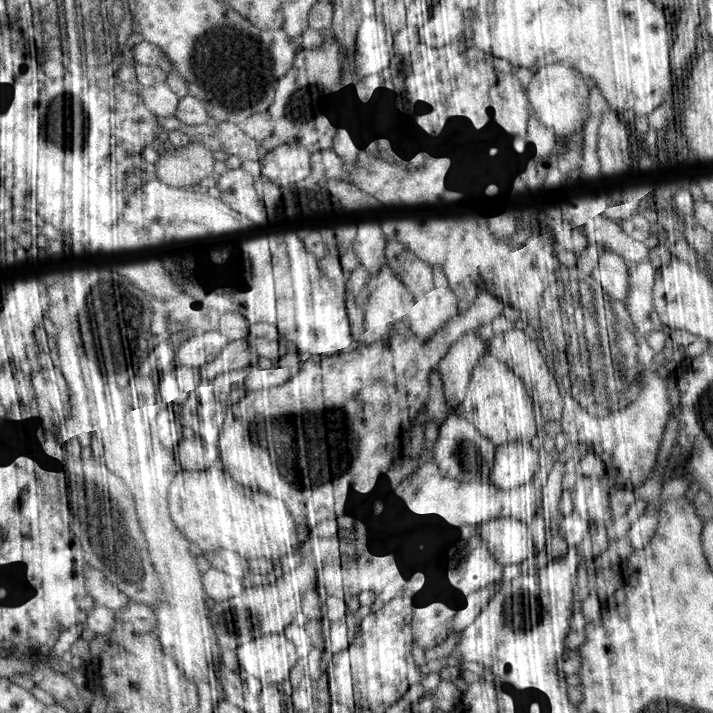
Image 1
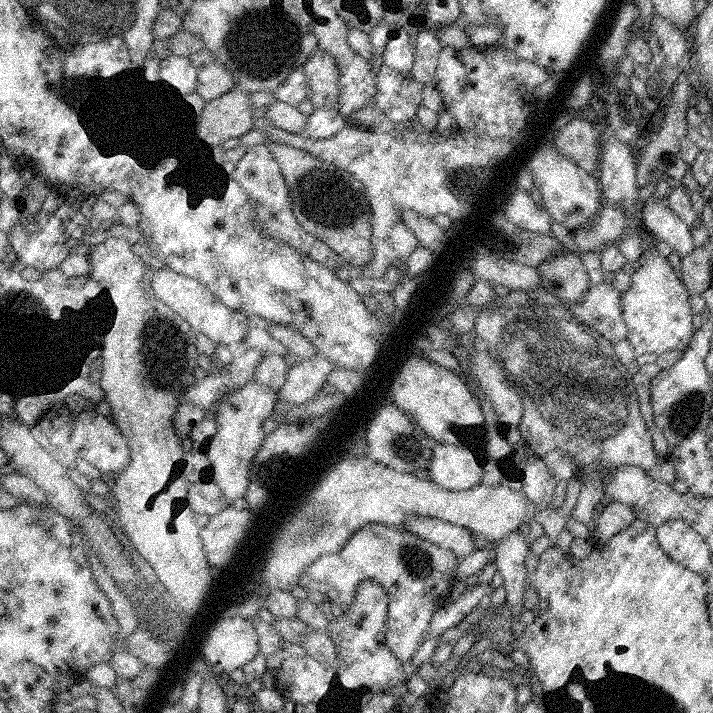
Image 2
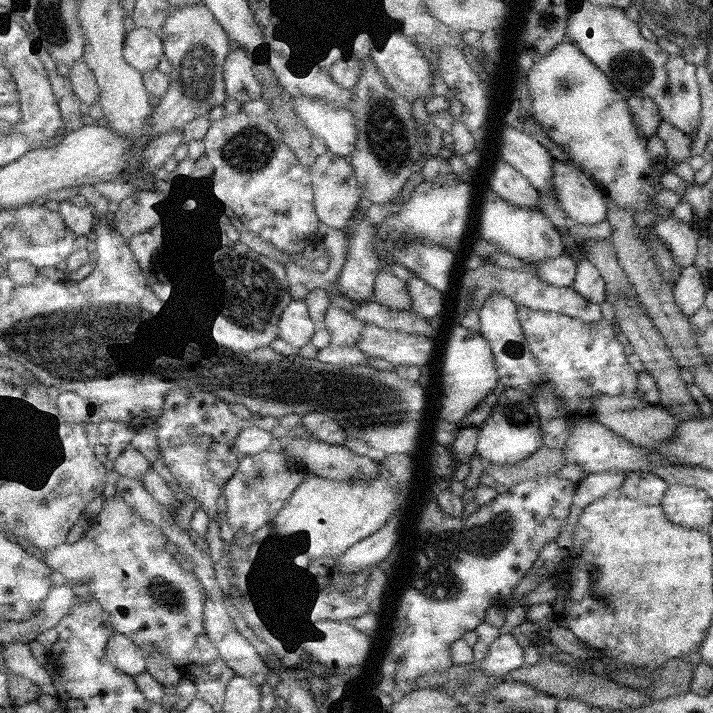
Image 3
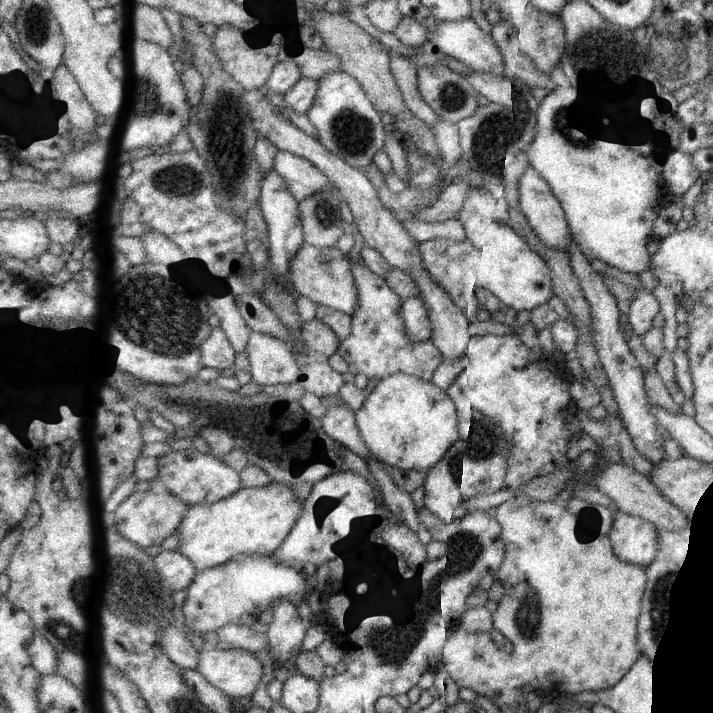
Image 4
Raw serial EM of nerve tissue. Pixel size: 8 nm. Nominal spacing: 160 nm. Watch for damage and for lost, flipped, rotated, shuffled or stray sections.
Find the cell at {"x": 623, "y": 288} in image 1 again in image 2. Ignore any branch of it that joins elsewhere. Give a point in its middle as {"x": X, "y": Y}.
{"x": 563, "y": 276}

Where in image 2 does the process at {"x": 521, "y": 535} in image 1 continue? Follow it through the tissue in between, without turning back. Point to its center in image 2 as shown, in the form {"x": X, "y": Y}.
{"x": 440, "y": 534}

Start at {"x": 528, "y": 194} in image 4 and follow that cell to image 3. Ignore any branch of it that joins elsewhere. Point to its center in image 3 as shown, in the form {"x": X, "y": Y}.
{"x": 582, "y": 201}

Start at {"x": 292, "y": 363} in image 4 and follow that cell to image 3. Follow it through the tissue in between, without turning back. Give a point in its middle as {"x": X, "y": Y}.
{"x": 347, "y": 329}

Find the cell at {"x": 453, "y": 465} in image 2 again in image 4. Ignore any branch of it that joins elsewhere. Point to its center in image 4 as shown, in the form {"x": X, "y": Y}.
{"x": 341, "y": 512}

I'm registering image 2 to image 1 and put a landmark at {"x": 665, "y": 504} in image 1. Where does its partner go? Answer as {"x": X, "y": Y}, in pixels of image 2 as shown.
{"x": 627, "y": 510}

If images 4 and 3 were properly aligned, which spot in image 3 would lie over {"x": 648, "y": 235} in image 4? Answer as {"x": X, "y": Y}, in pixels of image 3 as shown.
{"x": 669, "y": 188}

